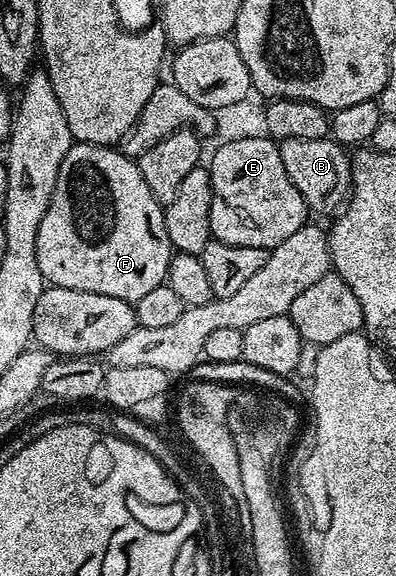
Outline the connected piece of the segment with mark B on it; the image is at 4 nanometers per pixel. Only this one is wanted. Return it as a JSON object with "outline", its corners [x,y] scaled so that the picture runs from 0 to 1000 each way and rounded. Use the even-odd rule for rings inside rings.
{"outline":[[[735,238],[707,243],[705,253],[715,273],[715,293],[725,293],[725,307],[735,307],[735,321],[755,328],[783,368],[803,366],[811,373],[826,372],[828,366],[848,368],[879,347],[891,316],[891,292],[884,264],[861,250],[836,238],[806,243]]]}

